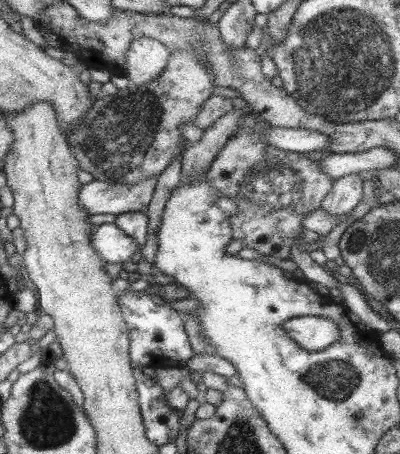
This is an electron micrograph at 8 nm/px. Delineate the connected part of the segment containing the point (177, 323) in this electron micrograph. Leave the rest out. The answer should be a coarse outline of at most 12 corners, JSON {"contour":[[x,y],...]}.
{"contour":[[152,292],[118,300],[133,374],[193,357],[180,314]]}

